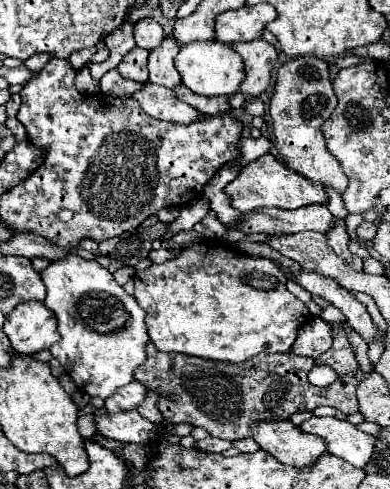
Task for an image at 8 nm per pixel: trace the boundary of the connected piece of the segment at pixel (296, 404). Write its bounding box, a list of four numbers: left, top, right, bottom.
[136,344,356,442]

